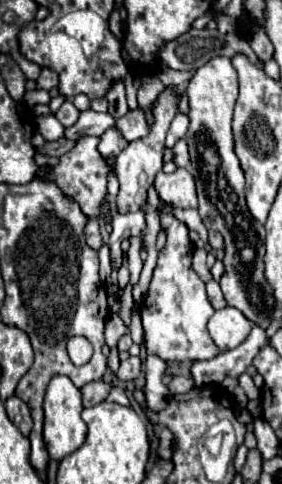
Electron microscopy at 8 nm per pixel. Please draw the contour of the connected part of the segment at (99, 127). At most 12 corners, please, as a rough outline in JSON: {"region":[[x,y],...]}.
{"region":[[91,109],[81,113],[65,137],[101,137],[107,129],[119,129],[109,113]]}

